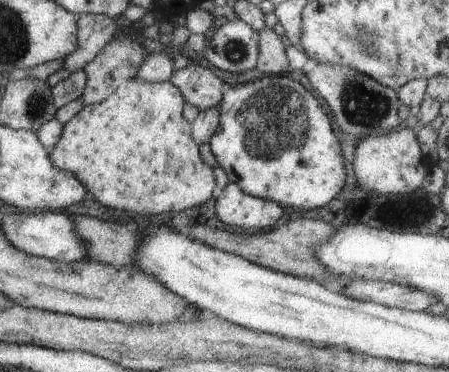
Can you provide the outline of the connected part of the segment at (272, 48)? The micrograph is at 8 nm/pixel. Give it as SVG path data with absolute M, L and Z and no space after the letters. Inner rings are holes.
M266 25L259 33L259 57L256 69L269 76L287 75L287 71L291 68L286 47L281 42L280 31Z

